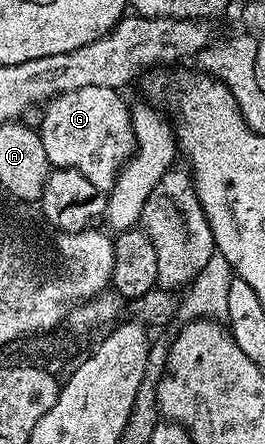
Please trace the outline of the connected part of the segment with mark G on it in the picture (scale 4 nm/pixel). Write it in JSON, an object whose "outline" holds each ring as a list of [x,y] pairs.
{"outline":[[[87,85],[83,89],[75,89],[71,93],[63,93],[44,104],[45,116],[41,119],[39,134],[43,141],[43,150],[47,152],[47,161],[54,168],[70,167],[75,173],[83,173],[95,189],[109,192],[113,188],[113,180],[121,166],[133,156],[133,117],[130,104],[125,104],[124,94],[115,89],[107,89],[103,85]]]}

